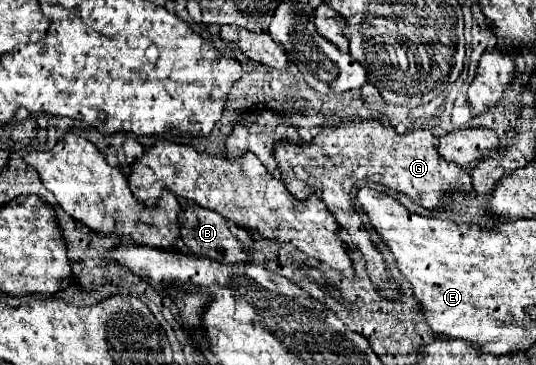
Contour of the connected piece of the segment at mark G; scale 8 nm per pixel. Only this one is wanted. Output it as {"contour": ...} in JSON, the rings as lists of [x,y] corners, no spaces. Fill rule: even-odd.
{"contour":[[[345,119],[337,127],[321,127],[317,137],[313,137],[313,143],[305,143],[303,147],[299,147],[295,143],[283,141],[275,149],[277,167],[281,171],[281,181],[285,183],[287,191],[301,201],[305,201],[311,193],[321,195],[335,219],[349,231],[355,247],[365,255],[373,287],[377,287],[379,283],[385,285],[381,289],[381,295],[385,299],[397,299],[401,287],[385,271],[385,259],[371,241],[371,233],[367,233],[367,229],[353,229],[353,221],[357,219],[357,215],[351,199],[351,189],[357,181],[373,181],[387,189],[405,193],[413,203],[421,205],[427,211],[443,209],[441,199],[445,195],[455,191],[471,193],[473,189],[469,173],[465,173],[465,169],[457,167],[455,163],[445,161],[437,153],[437,143],[437,137],[433,137],[433,133],[427,129],[397,135],[395,129],[375,121],[355,123]],[[337,213],[345,213],[349,217],[337,217]]]}

